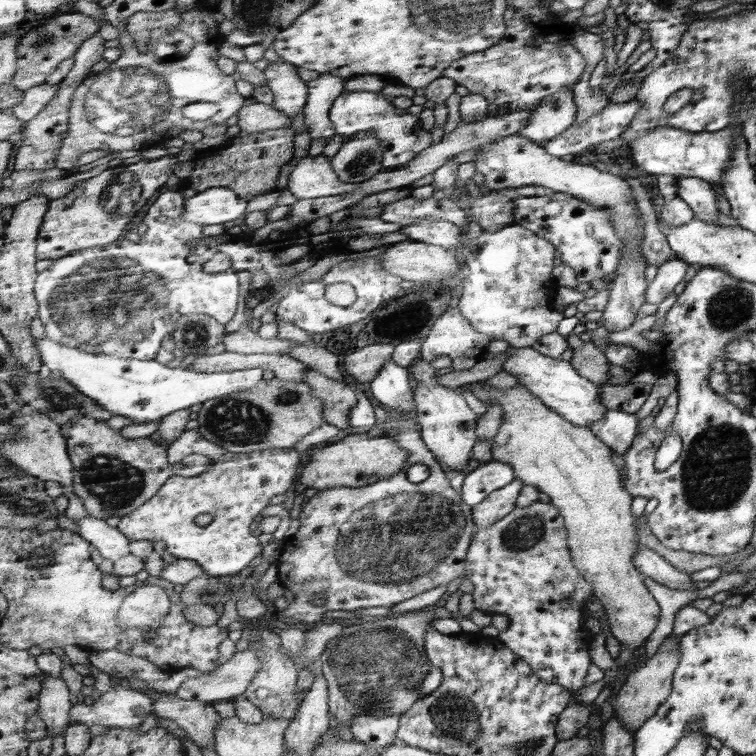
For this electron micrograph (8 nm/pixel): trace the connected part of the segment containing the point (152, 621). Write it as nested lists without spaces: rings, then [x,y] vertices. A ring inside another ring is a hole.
[[[144,585],[126,596],[118,608],[117,620],[121,630],[149,628],[150,638],[156,638],[158,628],[170,610],[170,599],[164,588]]]

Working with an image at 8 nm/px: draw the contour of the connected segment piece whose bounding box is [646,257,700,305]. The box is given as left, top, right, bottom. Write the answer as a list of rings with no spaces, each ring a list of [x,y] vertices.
[[[668,259],[665,263],[658,267],[656,278],[648,284],[646,299],[650,304],[660,304],[666,300],[670,294],[673,294],[677,284],[684,281],[688,268],[699,268],[697,264],[679,259]]]

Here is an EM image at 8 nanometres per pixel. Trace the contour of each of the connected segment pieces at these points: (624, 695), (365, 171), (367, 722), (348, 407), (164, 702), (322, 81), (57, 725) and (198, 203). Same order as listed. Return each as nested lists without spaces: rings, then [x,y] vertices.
[[[672,635],[666,638],[660,646],[660,650],[654,654],[650,660],[646,660],[638,670],[634,670],[626,678],[626,682],[617,692],[616,700],[614,701],[614,712],[618,715],[622,724],[628,726],[630,732],[634,734],[646,720],[648,720],[662,705],[668,696],[670,696],[673,688],[673,674],[678,667],[678,653],[681,648],[678,648],[679,642],[672,639]]]
[[[366,132],[343,141],[340,151],[330,159],[334,174],[344,183],[362,184],[382,168],[382,147],[374,133]]]
[[[361,714],[348,726],[356,740],[374,747],[382,753],[396,742],[400,742],[400,739],[397,738],[400,719],[400,715],[394,714]]]
[[[307,365],[301,380],[311,385],[315,396],[323,400],[326,423],[351,432],[348,418],[358,401],[357,392],[347,383],[332,380]]]
[[[158,694],[157,699],[152,699],[152,710],[154,710],[156,717],[168,718],[168,720],[176,722],[188,734],[187,737],[200,748],[215,749],[214,731],[221,721],[221,716],[216,712],[212,704],[182,700],[175,694]]]
[[[326,73],[307,82],[310,94],[307,95],[307,104],[302,111],[305,116],[305,126],[312,139],[330,140],[335,136],[329,110],[332,103],[345,90],[347,79],[347,77]]]
[[[47,674],[44,676],[38,695],[37,714],[46,723],[47,733],[53,734],[53,737],[69,725],[69,714],[72,709],[70,693],[62,678]]]
[[[222,187],[197,192],[184,204],[184,221],[200,226],[225,224],[241,219],[246,213],[247,201],[236,192]]]

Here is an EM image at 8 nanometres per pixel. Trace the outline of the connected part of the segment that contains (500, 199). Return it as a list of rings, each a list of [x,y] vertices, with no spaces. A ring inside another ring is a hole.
[[[484,191],[478,200],[472,198],[471,220],[478,223],[486,232],[496,232],[514,221],[514,202],[498,191]]]

